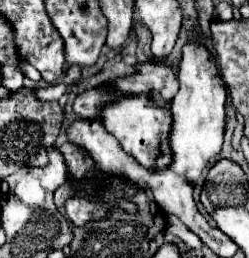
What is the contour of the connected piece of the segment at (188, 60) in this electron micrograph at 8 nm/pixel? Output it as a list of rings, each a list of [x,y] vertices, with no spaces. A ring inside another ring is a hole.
[[[192,39],[184,47],[184,55],[178,67],[180,89],[170,103],[172,111],[172,131],[170,131],[170,149],[172,149],[172,163],[170,169],[178,175],[184,175],[190,183],[196,183],[202,169],[220,153],[222,139],[224,139],[224,123],[226,123],[226,87],[218,75],[214,57],[210,51],[198,41]]]

